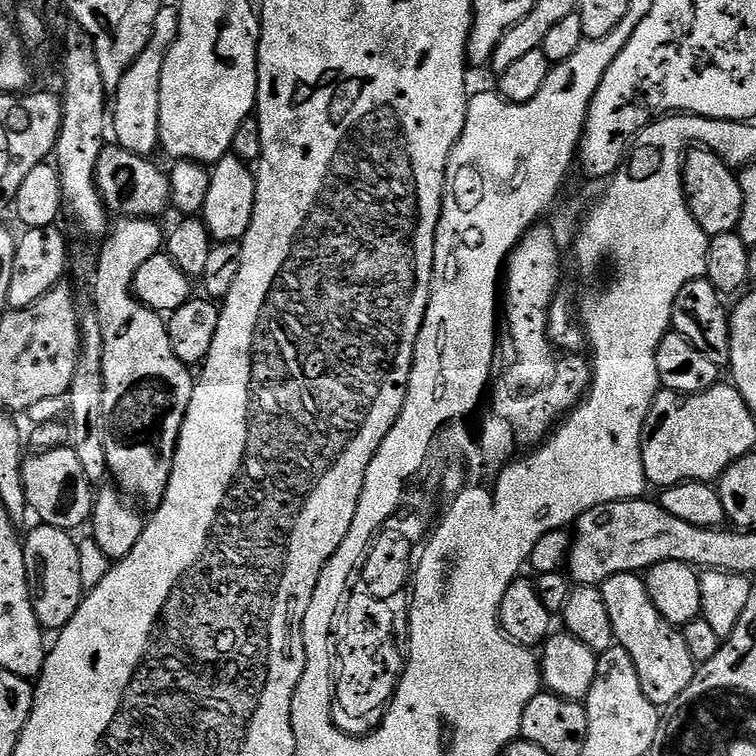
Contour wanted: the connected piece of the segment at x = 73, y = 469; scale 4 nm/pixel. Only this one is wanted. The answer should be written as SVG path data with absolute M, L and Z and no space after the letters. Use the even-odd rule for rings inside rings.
M71 446L46 449L29 455L21 466L22 486L25 487L26 502L37 516L40 524L49 524L55 528L77 530L92 519L94 486L78 462L78 454Z

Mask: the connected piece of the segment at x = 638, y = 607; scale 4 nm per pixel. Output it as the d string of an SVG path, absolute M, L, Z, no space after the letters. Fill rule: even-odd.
M627 572L614 574L604 584L599 585L602 598L614 626L616 644L630 654L634 661L634 670L638 670L638 682L642 682L642 694L650 698L657 706L667 706L690 686L696 677L698 667L692 657L692 647L677 625L666 622L654 606L648 593L648 586L643 575Z

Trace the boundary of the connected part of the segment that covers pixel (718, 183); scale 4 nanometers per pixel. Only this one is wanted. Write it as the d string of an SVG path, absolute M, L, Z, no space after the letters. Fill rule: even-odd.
M693 147L684 157L684 196L698 226L709 238L739 229L744 199L737 173L705 147Z

